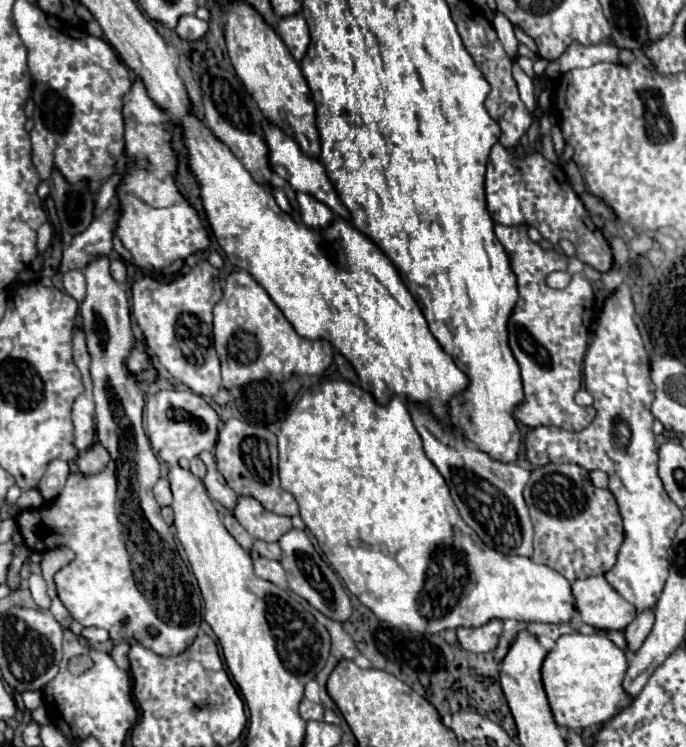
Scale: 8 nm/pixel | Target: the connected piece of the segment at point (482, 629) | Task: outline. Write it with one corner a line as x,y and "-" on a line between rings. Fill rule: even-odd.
497,618
477,628
457,628
457,638
465,650
483,654
497,648
501,632
503,632
503,620

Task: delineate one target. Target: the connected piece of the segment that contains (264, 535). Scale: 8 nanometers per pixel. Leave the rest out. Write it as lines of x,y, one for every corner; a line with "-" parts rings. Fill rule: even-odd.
239,498
233,516
255,540
277,542
285,532
293,530
291,518
265,510
255,498

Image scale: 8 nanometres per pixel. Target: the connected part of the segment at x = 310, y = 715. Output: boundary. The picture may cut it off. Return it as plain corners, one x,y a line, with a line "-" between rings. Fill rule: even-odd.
307,698
301,702
301,708
299,708
299,714
303,720
323,720
323,704
315,704
315,702
309,702

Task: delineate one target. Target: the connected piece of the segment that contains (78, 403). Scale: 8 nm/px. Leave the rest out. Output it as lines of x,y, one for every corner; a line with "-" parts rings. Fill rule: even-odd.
85,388
85,392
75,400
73,404
73,444
79,452
87,450
95,442
95,422
93,422
93,396
91,388

